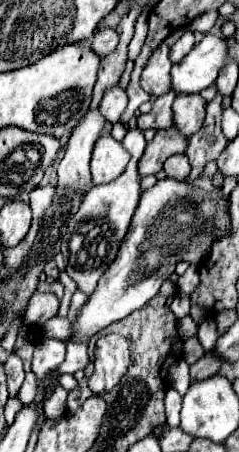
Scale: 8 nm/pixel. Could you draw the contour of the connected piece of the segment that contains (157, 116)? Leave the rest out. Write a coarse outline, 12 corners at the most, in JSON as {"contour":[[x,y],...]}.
{"contour":[[175,92],[153,102],[149,114],[139,116],[141,130],[165,130],[173,126],[171,104]]}

